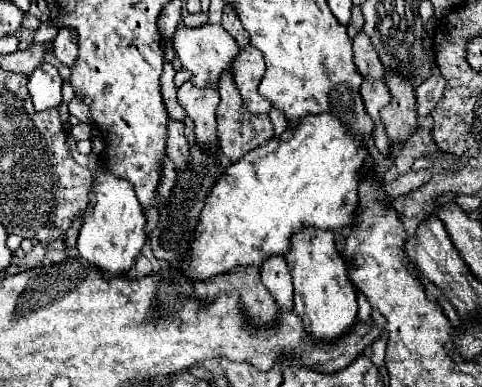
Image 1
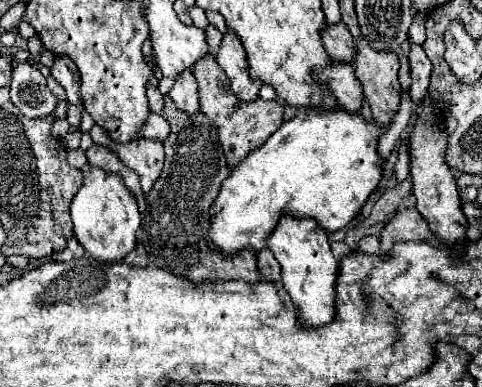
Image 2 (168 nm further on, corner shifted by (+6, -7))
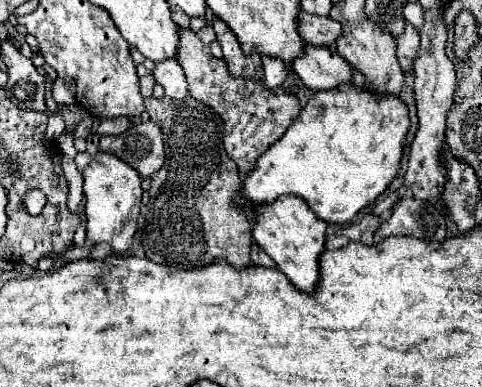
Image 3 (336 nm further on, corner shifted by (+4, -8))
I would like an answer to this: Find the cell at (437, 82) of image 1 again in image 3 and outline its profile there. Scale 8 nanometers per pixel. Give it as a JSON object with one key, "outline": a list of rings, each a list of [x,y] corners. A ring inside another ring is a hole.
{"outline":[[[408,24],[406,26],[406,32],[396,40],[398,44],[398,50],[396,50],[396,56],[398,56],[398,62],[402,66],[404,72],[410,72],[412,70],[412,64],[418,56],[418,50],[420,50],[420,36],[418,36],[418,30]]]}

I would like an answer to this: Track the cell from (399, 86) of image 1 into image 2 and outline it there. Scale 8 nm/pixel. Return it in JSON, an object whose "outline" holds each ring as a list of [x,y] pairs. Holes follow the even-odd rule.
{"outline":[[[360,39],[358,45],[356,45],[356,59],[352,63],[354,63],[354,69],[356,69],[356,77],[362,83],[364,97],[370,103],[374,119],[380,125],[388,127],[392,117],[396,115],[396,109],[398,109],[398,103],[400,103],[400,81],[398,81],[400,61],[398,61],[396,53],[394,51],[386,51],[386,53],[384,51],[376,51],[376,49],[372,49],[368,45],[366,39]]]}

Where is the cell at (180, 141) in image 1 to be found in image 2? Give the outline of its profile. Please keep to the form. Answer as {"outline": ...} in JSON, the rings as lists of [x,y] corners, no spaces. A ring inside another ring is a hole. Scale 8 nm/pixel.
{"outline":[[[150,113],[148,119],[144,121],[144,127],[140,127],[140,135],[148,137],[148,139],[164,141],[168,137],[168,133],[170,133],[170,127],[168,127],[166,119],[156,113]]]}

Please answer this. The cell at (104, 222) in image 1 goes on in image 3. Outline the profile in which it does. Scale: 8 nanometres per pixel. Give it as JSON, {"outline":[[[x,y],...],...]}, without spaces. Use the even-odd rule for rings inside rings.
{"outline":[[[96,154],[92,162],[84,168],[84,196],[86,196],[86,238],[92,244],[108,242],[114,254],[130,250],[136,234],[136,220],[140,214],[142,186],[140,176],[126,162],[116,156]]]}

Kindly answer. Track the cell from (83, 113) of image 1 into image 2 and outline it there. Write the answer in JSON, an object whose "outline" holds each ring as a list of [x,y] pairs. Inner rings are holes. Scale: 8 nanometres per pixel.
{"outline":[[[94,125],[90,135],[92,135],[94,145],[108,147],[110,151],[114,151],[120,157],[120,161],[126,167],[130,167],[132,171],[136,171],[140,175],[144,193],[148,193],[152,189],[152,183],[158,179],[158,175],[162,171],[162,163],[164,163],[162,141],[140,137],[130,143],[116,143],[110,139],[110,135],[100,125]]]}

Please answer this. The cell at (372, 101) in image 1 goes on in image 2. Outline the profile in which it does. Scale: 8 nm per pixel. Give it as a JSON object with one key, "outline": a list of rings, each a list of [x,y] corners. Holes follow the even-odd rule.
{"outline":[[[332,63],[328,67],[312,69],[312,77],[318,79],[318,83],[330,87],[342,109],[350,113],[360,111],[360,105],[364,101],[362,85],[356,79],[354,67],[350,63]]]}

